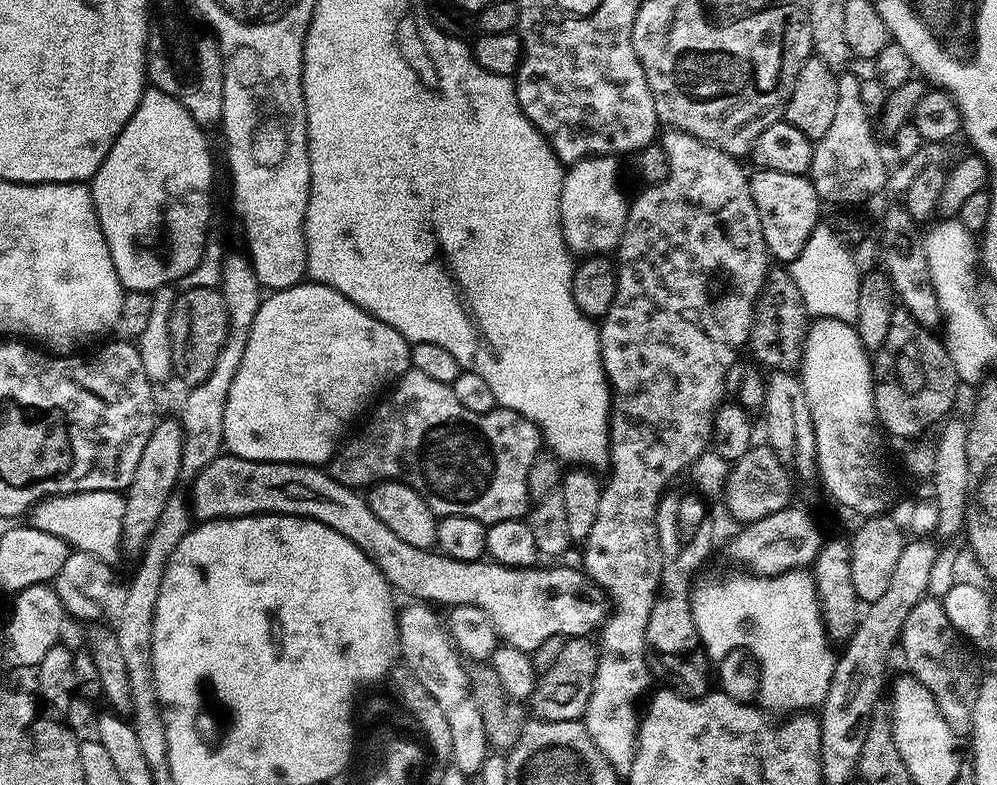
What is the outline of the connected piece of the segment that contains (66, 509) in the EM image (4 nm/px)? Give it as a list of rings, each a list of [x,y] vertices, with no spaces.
[[[86,490],[74,494],[58,494],[47,496],[45,500],[39,500],[32,505],[27,513],[26,520],[29,525],[38,530],[46,530],[46,534],[55,534],[66,541],[69,549],[77,552],[85,552],[94,558],[98,558],[104,564],[115,565],[116,559],[121,559],[120,527],[122,526],[122,514],[124,513],[124,498],[121,493],[110,490]]]

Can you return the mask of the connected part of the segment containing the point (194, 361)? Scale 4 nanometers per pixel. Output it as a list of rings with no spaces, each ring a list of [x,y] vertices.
[[[186,288],[177,295],[174,310],[170,314],[170,350],[172,351],[172,371],[175,379],[181,380],[184,386],[201,384],[210,378],[210,370],[214,370],[214,362],[218,362],[218,354],[226,342],[228,333],[228,311],[219,288]]]

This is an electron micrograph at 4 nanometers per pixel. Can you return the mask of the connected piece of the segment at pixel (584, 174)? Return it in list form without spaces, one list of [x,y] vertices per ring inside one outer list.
[[[587,156],[564,173],[560,225],[568,251],[577,257],[615,253],[626,230],[630,196],[620,189],[620,163],[614,156]]]

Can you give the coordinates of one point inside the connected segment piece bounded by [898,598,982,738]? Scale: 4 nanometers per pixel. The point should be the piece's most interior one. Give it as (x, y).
(937, 654)

